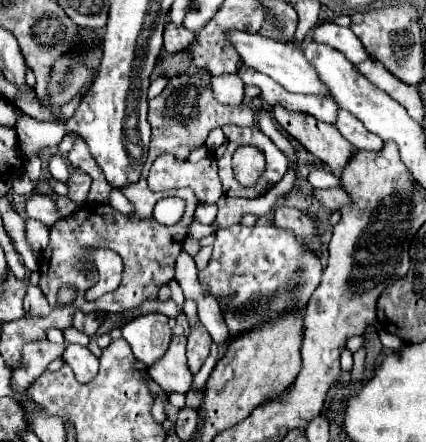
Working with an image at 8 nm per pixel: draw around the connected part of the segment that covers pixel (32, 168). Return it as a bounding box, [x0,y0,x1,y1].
[24,156,42,192]

